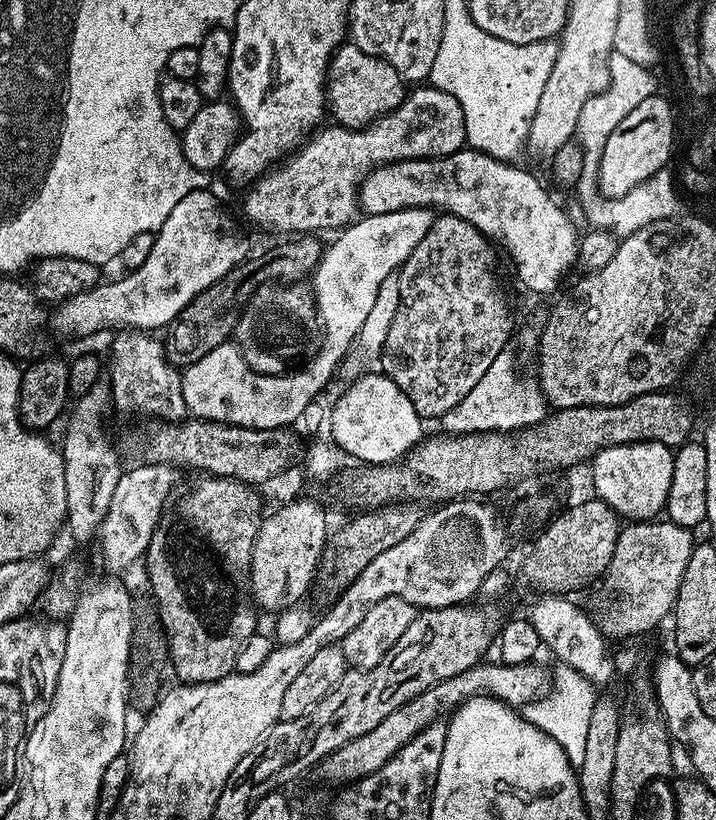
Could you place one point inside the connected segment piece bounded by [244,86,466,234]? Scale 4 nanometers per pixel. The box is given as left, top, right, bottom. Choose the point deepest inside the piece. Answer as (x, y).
(317, 185)

